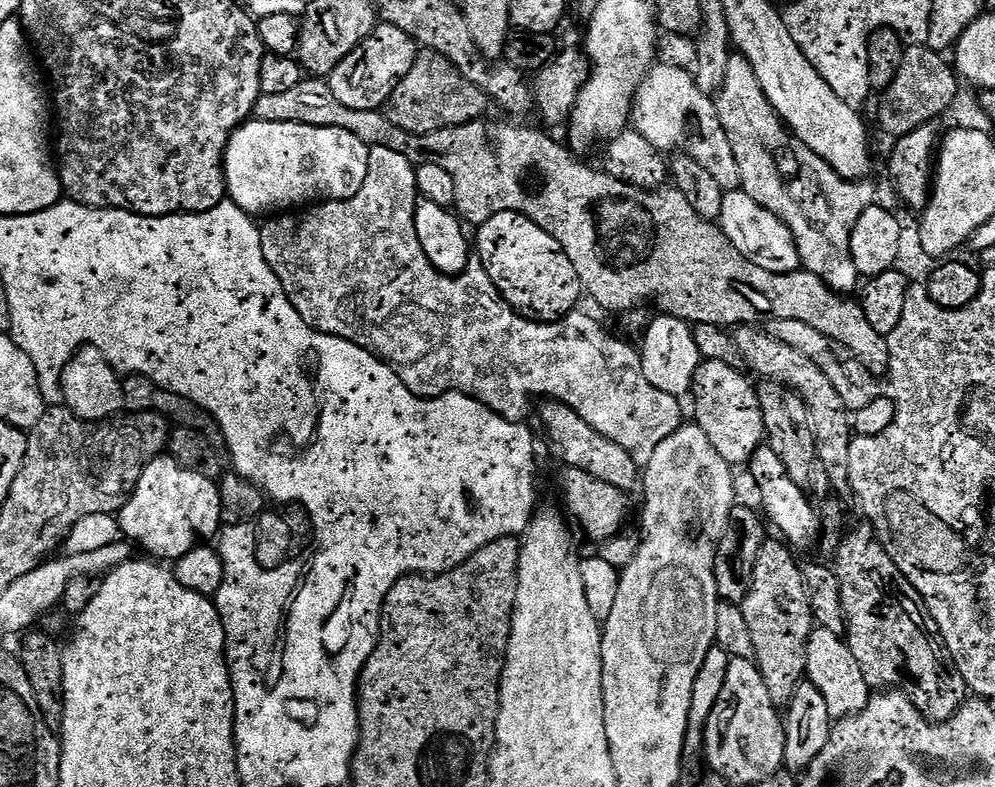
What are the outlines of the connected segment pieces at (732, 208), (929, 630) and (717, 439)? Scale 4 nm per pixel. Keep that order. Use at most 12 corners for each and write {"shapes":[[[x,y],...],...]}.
{"shapes":[[[743,190],[725,191],[719,223],[762,270],[801,271],[800,246]],[[860,528],[834,571],[869,685],[913,680],[936,722],[970,689],[932,607]],[[705,359],[700,428],[733,466],[766,440],[761,393],[727,359]]]}

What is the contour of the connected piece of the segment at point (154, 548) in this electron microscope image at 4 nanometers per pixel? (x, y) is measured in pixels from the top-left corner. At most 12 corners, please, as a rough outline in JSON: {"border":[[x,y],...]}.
{"border":[[165,454],[121,533],[178,562],[219,530],[217,481]]}

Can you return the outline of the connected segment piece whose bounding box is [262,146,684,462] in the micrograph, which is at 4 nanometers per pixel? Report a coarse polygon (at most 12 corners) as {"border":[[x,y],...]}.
{"border":[[417,165],[277,215],[266,260],[321,332],[523,421],[561,400],[637,461],[681,399],[583,310],[448,276]]}

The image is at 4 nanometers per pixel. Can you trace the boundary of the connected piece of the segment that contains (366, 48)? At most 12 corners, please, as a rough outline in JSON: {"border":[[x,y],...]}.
{"border":[[377,23],[327,77],[342,106],[383,109],[418,45]]}

